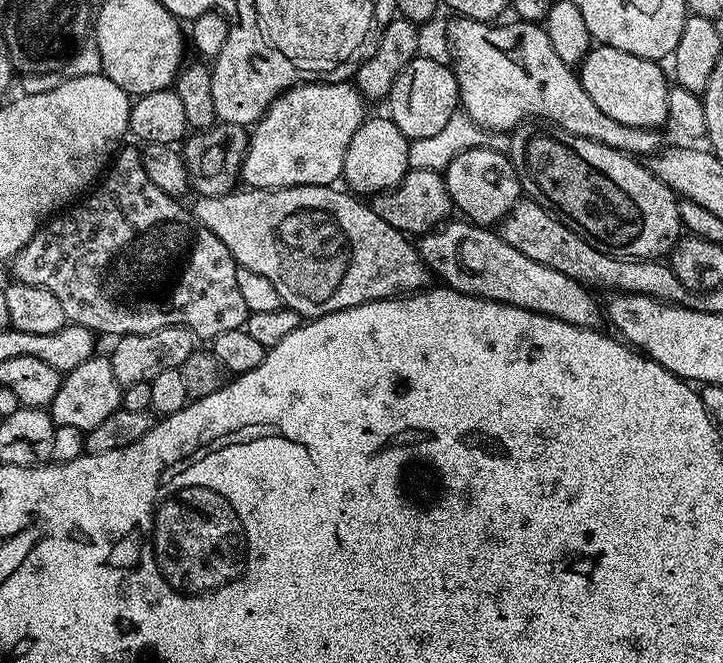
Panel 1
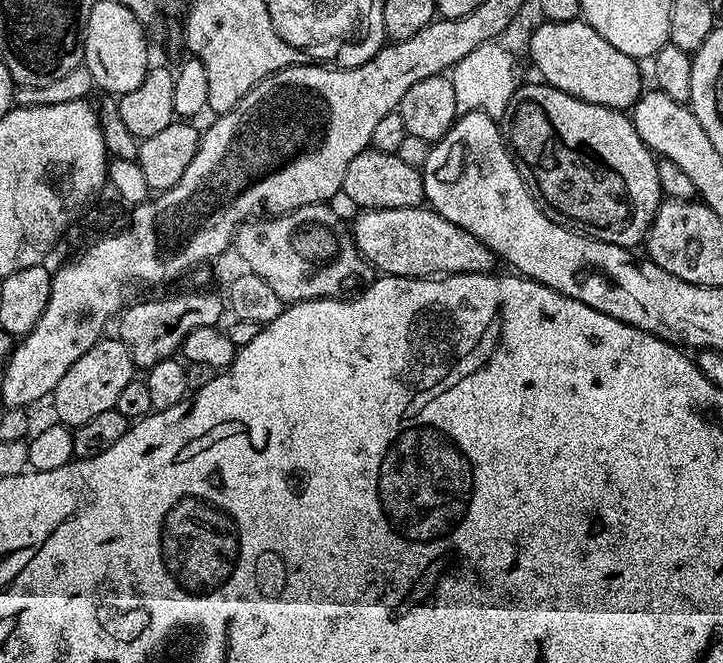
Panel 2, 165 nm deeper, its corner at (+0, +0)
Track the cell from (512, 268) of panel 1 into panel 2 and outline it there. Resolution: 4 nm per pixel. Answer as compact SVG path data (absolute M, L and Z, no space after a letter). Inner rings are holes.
M431 207L377 208L359 213L356 224L351 225L352 236L358 250L367 258L377 273L386 276L415 276L439 278L457 272L493 271L492 251L474 234L446 222L446 218L433 212Z

